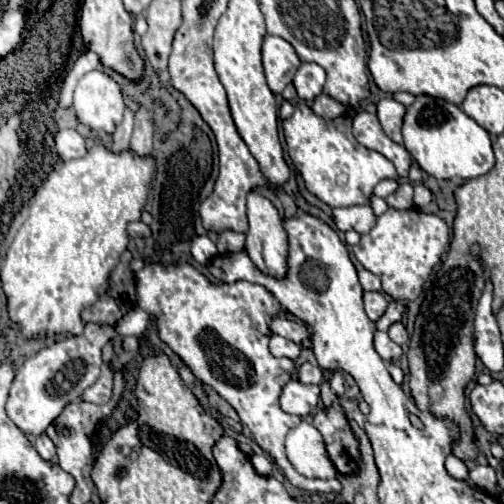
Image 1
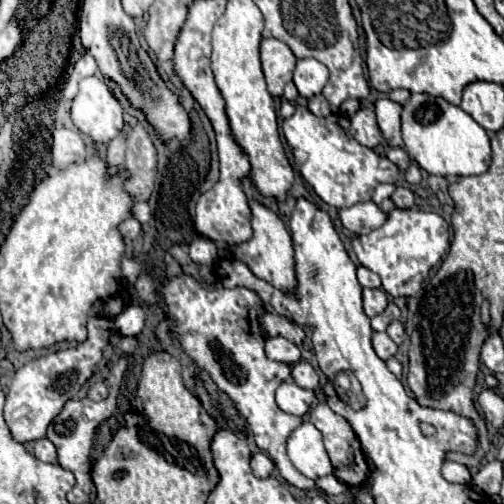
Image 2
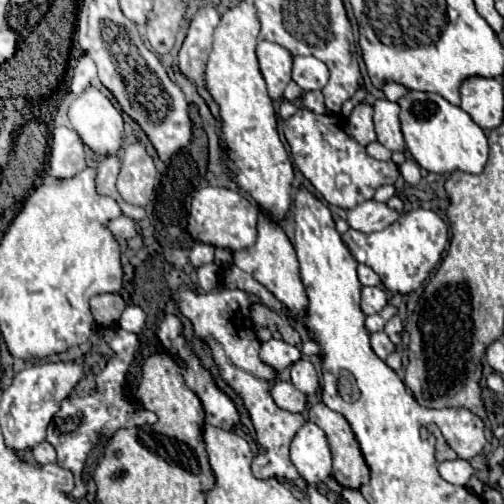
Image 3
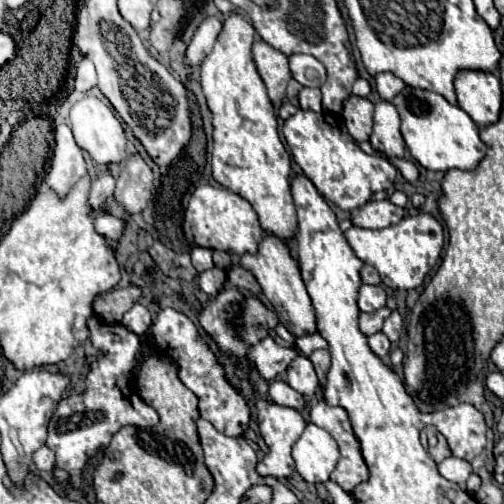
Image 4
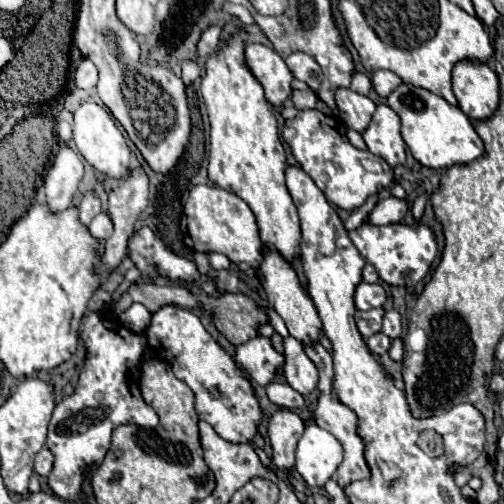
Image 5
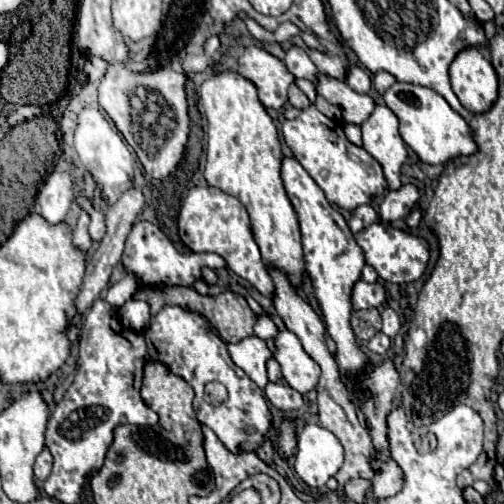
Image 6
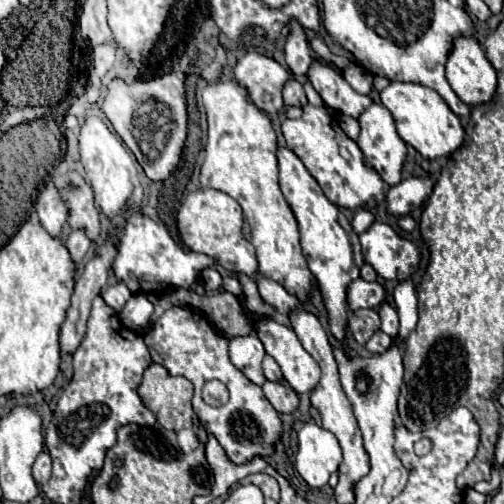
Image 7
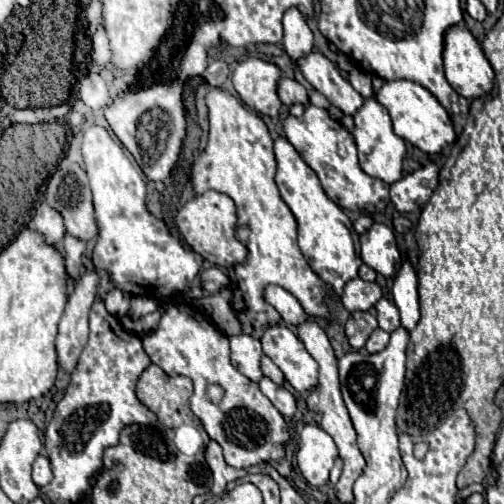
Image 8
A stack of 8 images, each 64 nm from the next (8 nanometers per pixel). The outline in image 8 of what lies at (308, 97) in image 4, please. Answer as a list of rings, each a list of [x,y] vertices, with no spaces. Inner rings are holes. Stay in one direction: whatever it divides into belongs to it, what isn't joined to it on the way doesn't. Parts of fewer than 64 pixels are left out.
[[[280,78],[278,80],[278,98],[286,106],[292,106],[296,102],[308,104],[308,94],[306,94],[304,86],[298,84],[296,80],[290,80],[290,78]]]

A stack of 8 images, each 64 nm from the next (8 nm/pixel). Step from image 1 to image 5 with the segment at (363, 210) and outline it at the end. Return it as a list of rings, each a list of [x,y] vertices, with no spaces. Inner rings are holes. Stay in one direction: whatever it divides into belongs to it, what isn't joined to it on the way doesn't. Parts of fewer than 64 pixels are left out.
[[[388,196],[388,198],[384,198],[382,202],[376,204],[374,212],[370,214],[370,222],[376,224],[376,226],[400,222],[400,220],[406,216],[408,208],[410,208],[410,204],[408,204],[406,198],[400,200],[400,198],[396,198],[396,196]]]

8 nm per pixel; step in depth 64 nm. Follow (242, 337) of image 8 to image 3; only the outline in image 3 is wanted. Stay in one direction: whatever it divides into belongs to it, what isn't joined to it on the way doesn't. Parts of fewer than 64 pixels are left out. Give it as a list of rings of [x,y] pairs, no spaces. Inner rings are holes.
[[[270,338],[268,342],[260,344],[260,360],[274,368],[276,372],[284,372],[288,366],[292,366],[296,360],[300,360],[302,354],[296,346],[286,344],[284,340]]]

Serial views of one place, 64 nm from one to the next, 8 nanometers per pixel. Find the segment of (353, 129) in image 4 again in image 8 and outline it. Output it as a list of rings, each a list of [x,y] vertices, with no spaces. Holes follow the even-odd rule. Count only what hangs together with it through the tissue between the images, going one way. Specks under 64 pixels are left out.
[[[310,52],[296,62],[302,76],[324,94],[334,106],[338,106],[346,116],[356,112],[364,98],[350,86],[350,82],[340,74],[338,66],[326,58],[322,52]]]

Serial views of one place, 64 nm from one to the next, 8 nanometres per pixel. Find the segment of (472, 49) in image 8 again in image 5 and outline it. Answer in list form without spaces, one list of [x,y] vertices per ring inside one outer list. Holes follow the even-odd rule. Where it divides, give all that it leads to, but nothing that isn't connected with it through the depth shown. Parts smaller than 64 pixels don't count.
[[[460,60],[452,68],[452,90],[458,98],[458,106],[472,120],[492,116],[500,102],[498,76],[484,62]]]

